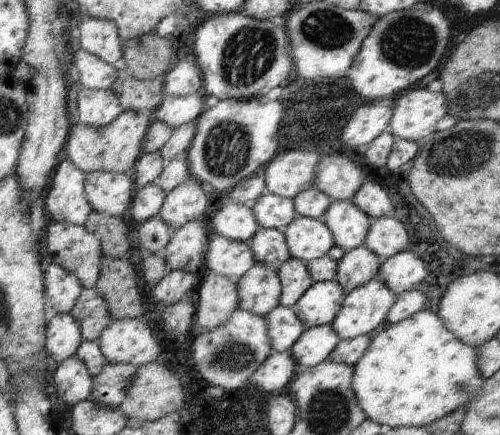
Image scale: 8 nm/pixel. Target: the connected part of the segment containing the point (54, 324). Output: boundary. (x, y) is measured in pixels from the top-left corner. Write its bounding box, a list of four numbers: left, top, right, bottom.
[44,313,83,366]

